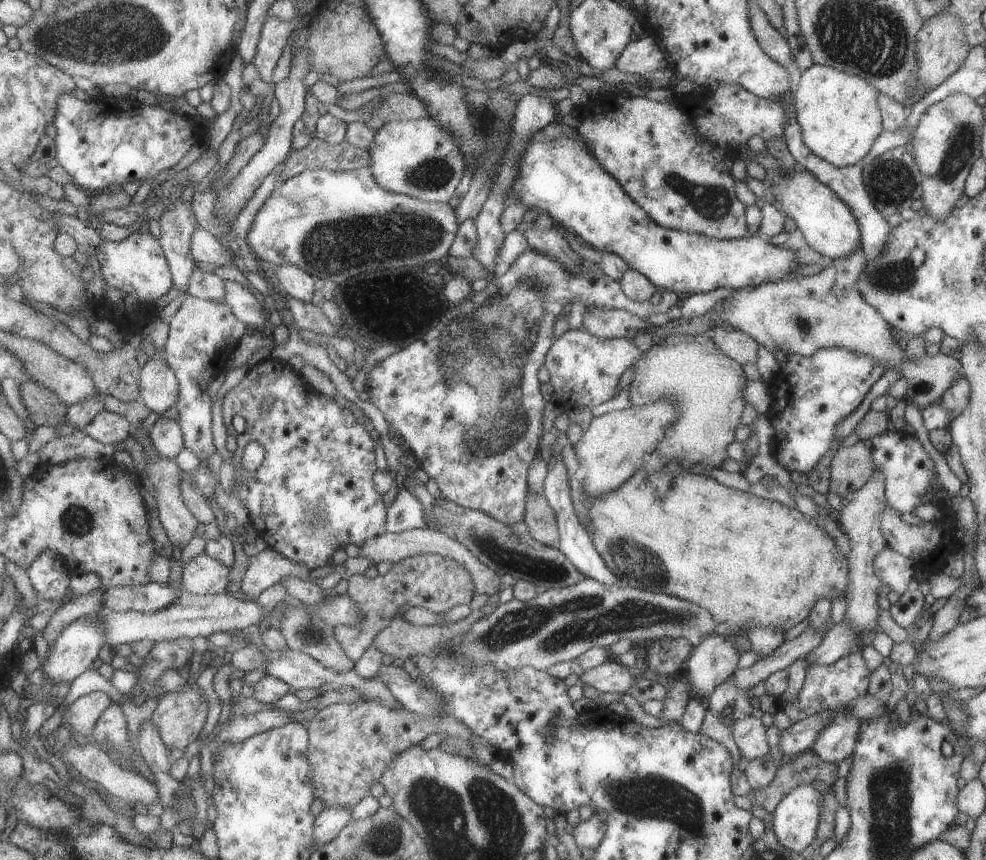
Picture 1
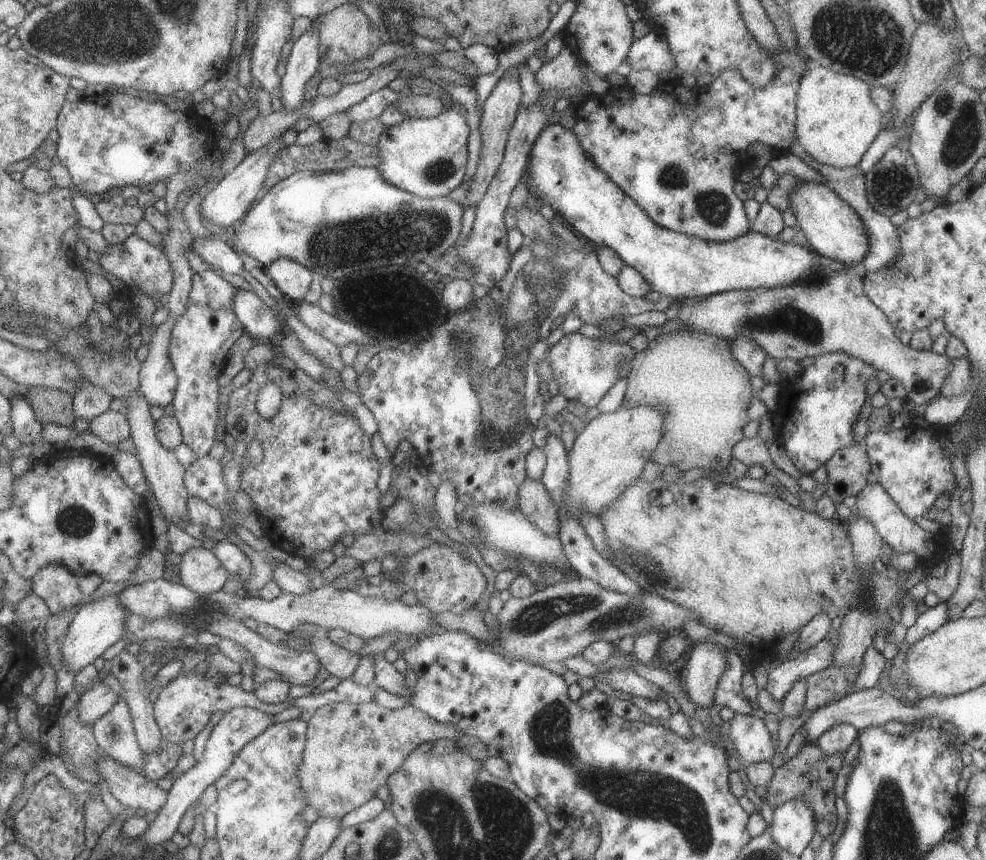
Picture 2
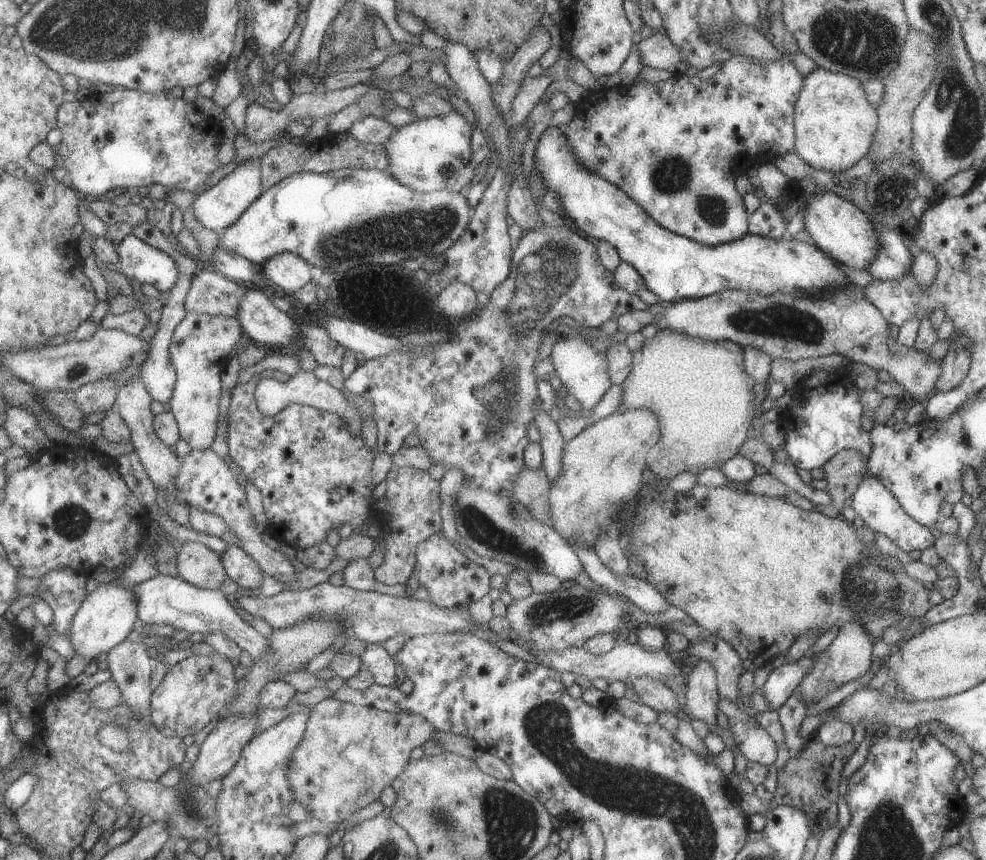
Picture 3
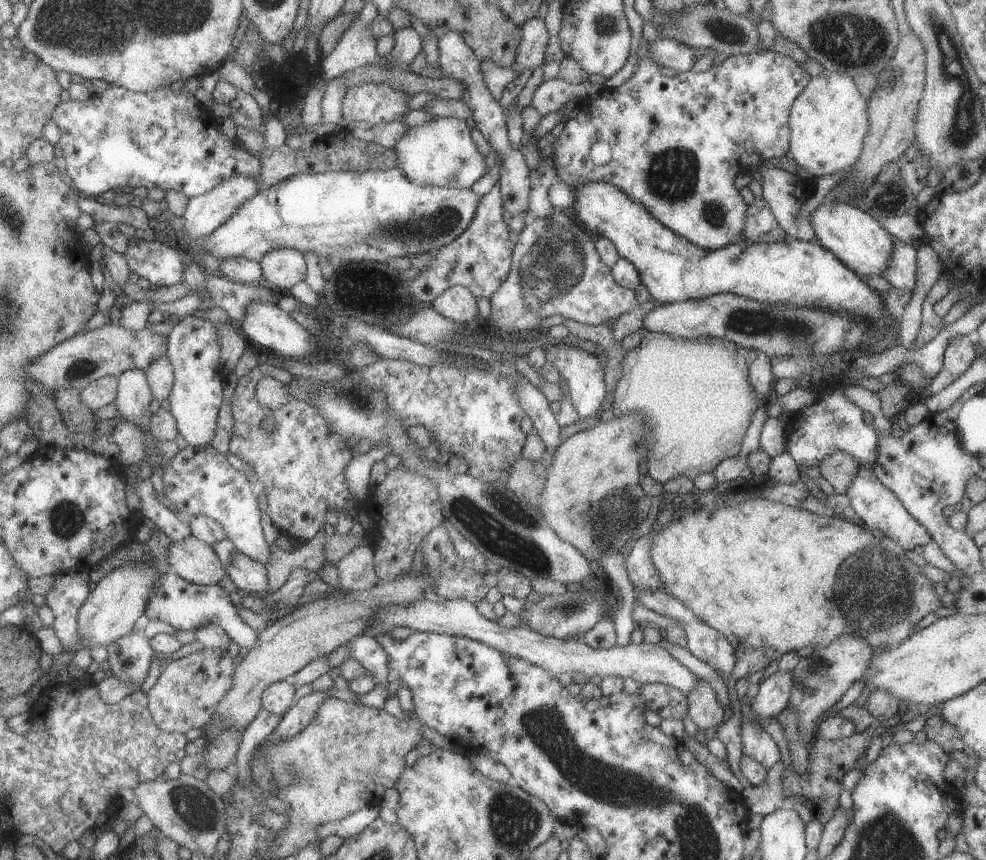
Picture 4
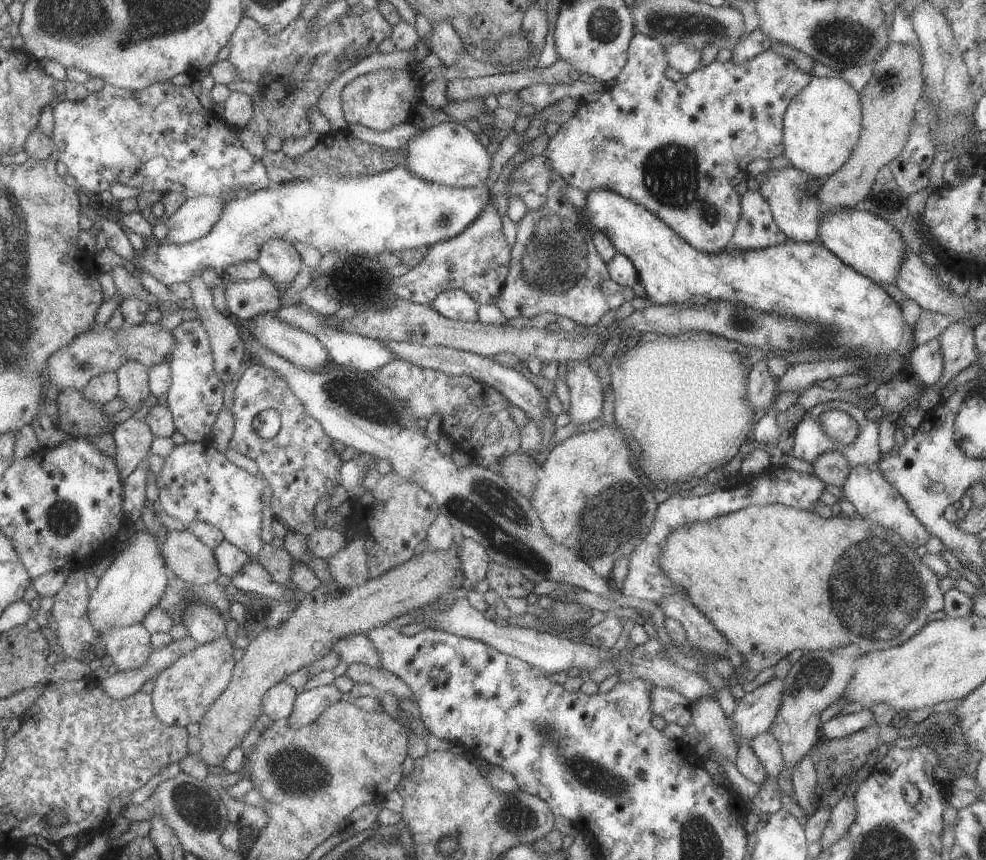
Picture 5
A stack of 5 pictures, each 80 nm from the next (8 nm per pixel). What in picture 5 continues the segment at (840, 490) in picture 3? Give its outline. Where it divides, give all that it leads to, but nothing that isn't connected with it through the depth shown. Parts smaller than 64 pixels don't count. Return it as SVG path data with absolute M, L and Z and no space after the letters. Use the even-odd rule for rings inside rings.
M827 451L819 455L812 463L814 476L825 485L835 485L842 488L850 471L849 463L837 451Z

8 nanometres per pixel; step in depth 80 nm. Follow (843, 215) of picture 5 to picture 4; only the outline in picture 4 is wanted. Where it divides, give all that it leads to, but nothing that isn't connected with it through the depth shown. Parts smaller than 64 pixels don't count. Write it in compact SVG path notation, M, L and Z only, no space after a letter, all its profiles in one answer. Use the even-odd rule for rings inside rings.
M828 197L823 204L816 207L808 216L816 242L826 251L852 270L858 277L875 276L881 274L889 262L893 243L891 236L881 228L879 222L869 213L858 209L853 202L833 200Z

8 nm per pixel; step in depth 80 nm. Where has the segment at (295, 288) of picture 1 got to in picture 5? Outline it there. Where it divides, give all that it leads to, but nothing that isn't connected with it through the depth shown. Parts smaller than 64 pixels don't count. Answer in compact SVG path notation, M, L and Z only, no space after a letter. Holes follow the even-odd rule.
M283 239L266 240L256 261L263 274L280 288L295 280L302 263L293 244Z

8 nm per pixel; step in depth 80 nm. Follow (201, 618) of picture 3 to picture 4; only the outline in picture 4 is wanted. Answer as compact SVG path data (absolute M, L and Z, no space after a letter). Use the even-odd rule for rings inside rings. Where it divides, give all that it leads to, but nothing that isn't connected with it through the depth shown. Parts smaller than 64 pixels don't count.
M173 571L161 574L156 591L150 596L147 618L157 618L178 630L195 632L203 625L216 625L223 629L237 646L249 650L258 639L258 632L239 618L235 606L229 601L229 595L218 585L198 585L185 580Z

